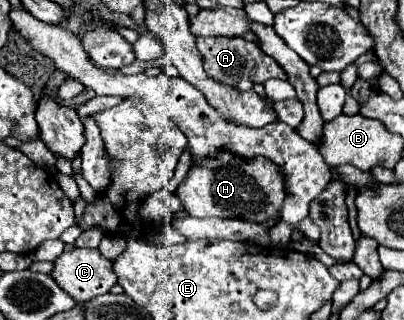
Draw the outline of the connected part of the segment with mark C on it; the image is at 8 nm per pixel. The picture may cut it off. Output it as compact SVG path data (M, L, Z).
M74 248L72 252L64 252L54 262L52 278L76 302L88 302L94 296L106 294L116 284L112 262L98 250L90 248Z

